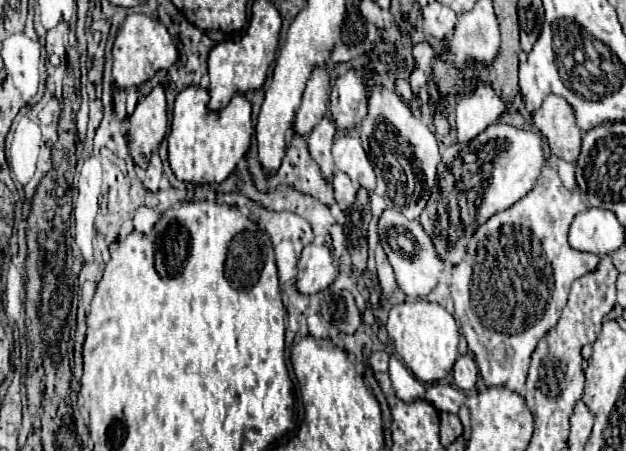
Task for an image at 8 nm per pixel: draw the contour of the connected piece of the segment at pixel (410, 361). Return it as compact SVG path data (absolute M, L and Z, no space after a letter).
M403 301L393 305L387 319L387 331L395 343L397 355L419 381L439 383L451 373L451 367L457 359L459 331L453 315L447 313L441 305L429 301Z

